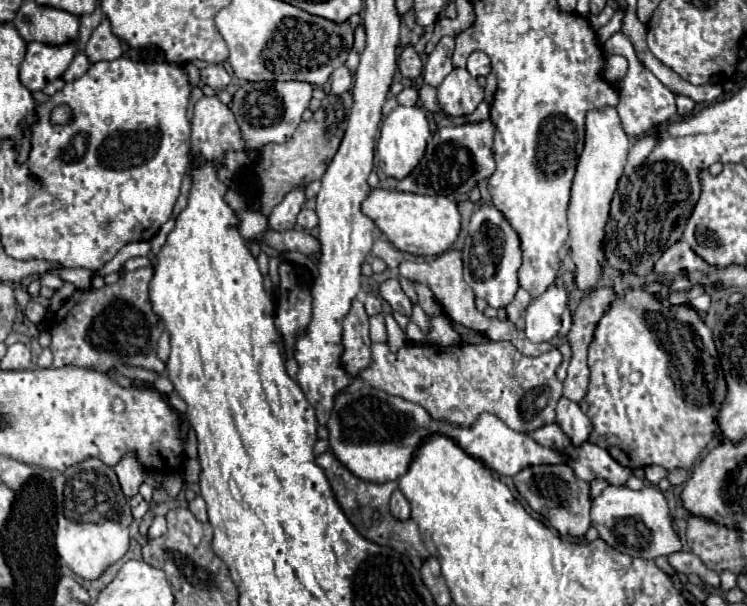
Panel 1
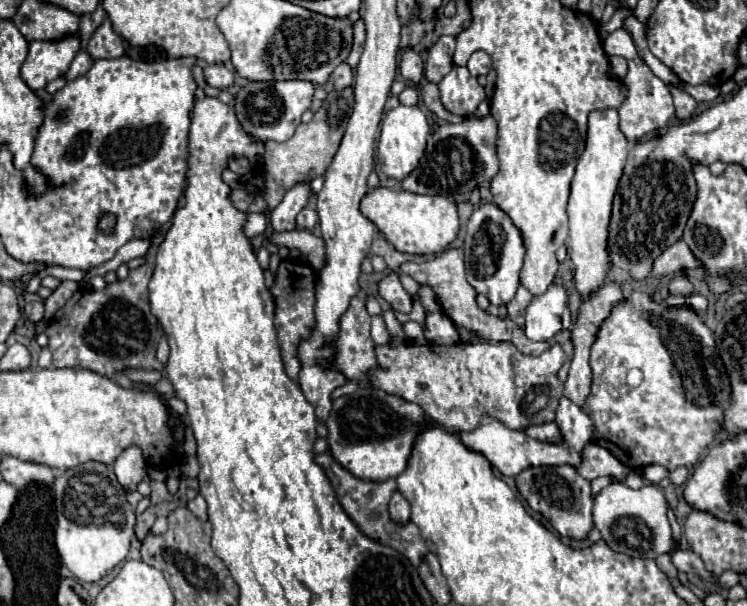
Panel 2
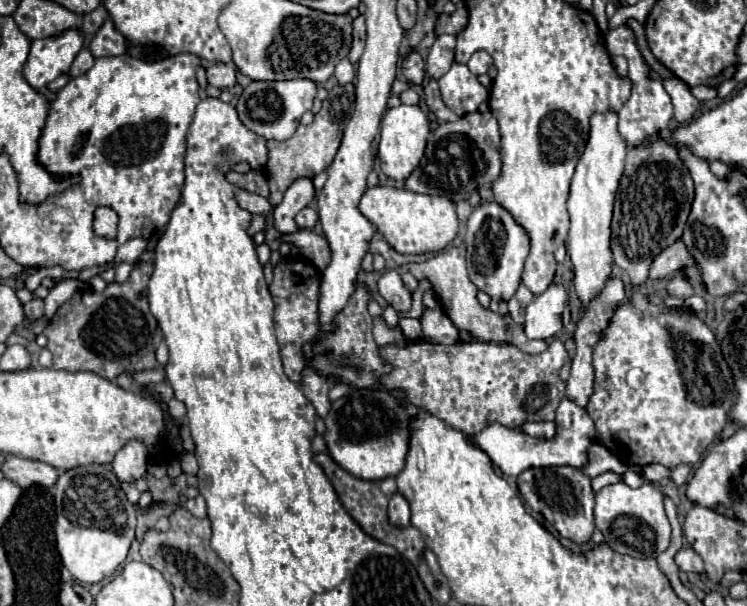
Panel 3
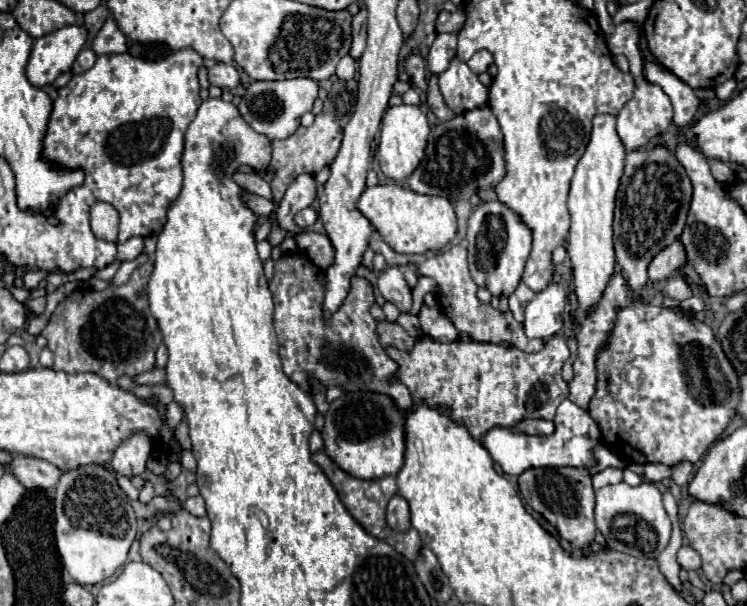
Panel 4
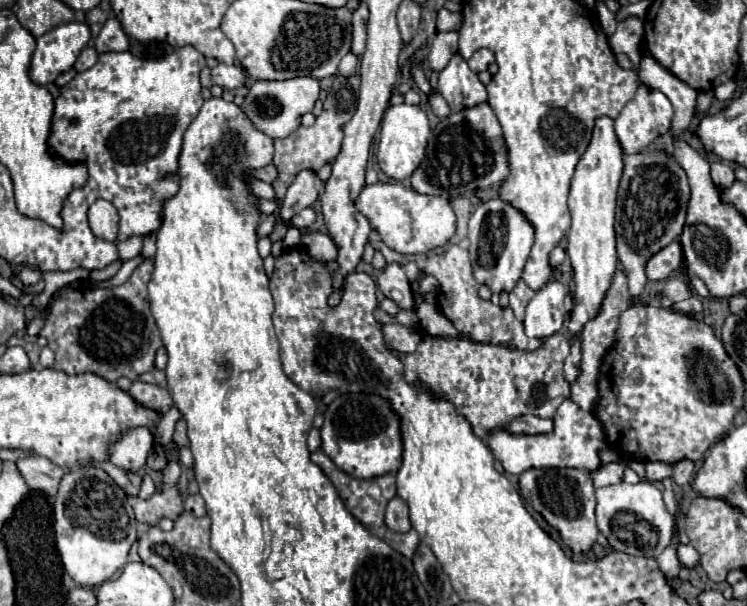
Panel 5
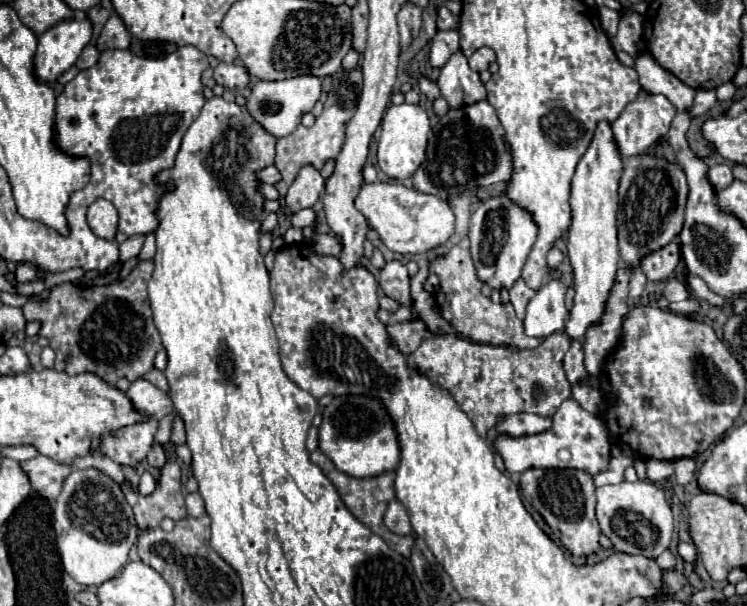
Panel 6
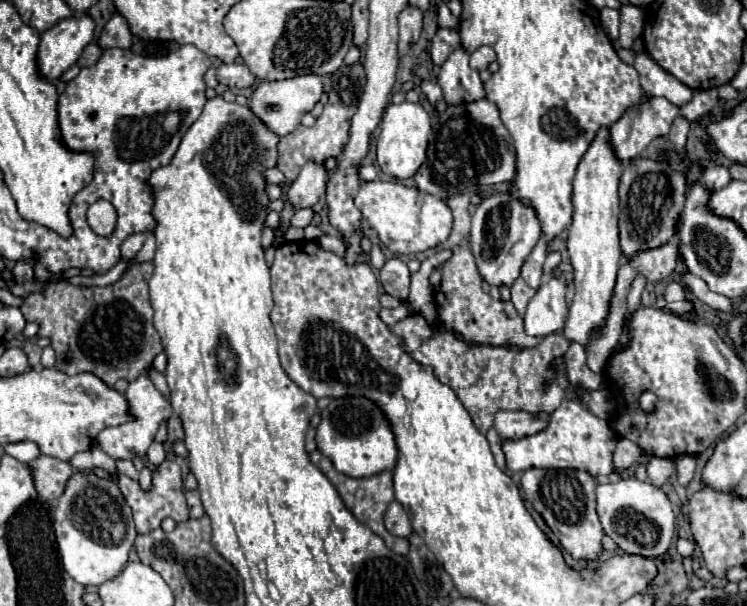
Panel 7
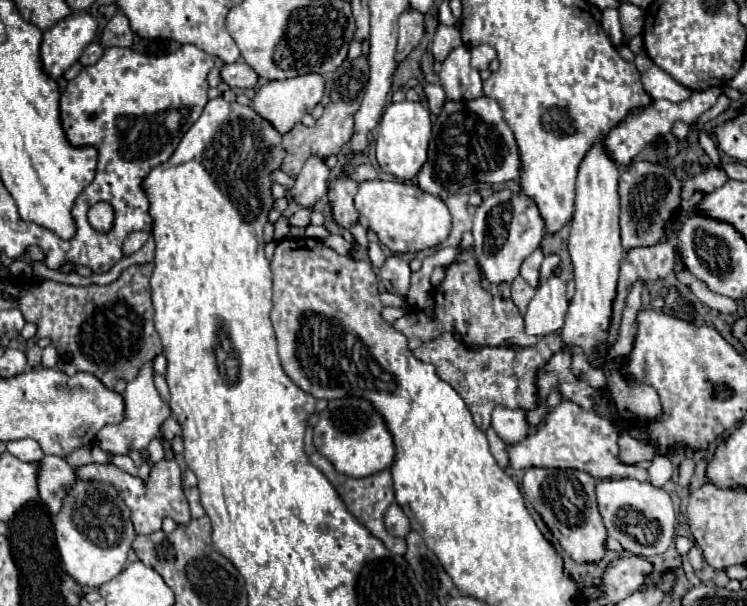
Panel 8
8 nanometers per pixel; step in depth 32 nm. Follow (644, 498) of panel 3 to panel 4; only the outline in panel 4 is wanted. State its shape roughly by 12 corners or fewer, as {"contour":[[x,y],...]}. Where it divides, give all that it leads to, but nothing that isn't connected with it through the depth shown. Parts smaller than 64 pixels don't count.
{"contour":[[652,482],[596,492],[608,548],[658,558],[670,540]]}

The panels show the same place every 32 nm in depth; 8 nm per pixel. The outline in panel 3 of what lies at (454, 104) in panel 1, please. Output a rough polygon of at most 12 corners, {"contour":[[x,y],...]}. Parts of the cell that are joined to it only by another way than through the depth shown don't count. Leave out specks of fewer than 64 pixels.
{"contour":[[454,62],[438,80],[444,104],[458,116],[476,112],[488,90]]}

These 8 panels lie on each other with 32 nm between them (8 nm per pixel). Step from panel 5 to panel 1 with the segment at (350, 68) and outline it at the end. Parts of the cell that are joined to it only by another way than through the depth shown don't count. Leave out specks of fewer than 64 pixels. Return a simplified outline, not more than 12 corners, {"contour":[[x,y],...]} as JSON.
{"contour":[[346,66],[332,72],[328,94],[342,94],[352,88],[352,76]]}

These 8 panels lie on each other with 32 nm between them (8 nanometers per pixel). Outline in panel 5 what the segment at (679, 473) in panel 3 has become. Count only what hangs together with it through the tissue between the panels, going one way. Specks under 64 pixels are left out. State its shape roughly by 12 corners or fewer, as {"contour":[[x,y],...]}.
{"contour":[[680,460],[674,464],[674,482],[688,484],[694,476],[694,462]]}

